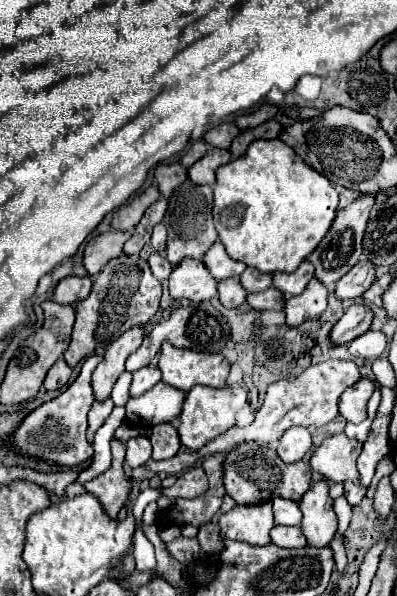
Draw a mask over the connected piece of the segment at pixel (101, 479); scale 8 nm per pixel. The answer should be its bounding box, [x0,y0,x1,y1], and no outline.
[85,440,131,516]

